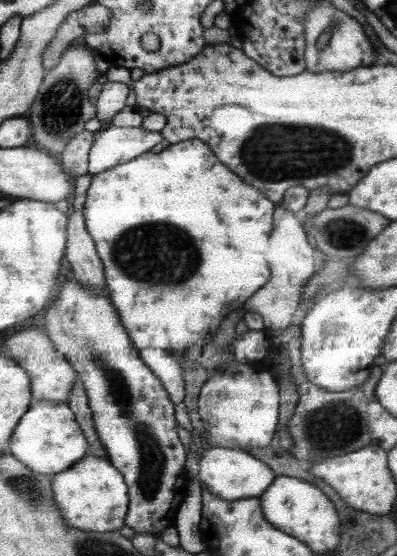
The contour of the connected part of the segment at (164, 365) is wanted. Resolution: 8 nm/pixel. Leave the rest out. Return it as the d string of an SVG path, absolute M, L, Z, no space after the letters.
M145 348L140 354L141 359L152 368L157 378L164 384L172 402L184 402L187 384L184 380L184 368L181 367L176 355L173 357L170 351L159 348Z

